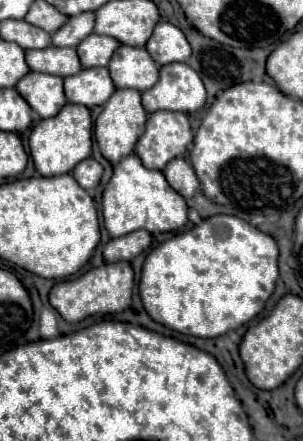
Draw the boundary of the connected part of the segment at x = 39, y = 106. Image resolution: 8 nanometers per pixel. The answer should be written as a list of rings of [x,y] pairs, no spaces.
[[[30,71],[18,81],[16,89],[42,119],[54,117],[66,105],[62,77],[58,75]]]

